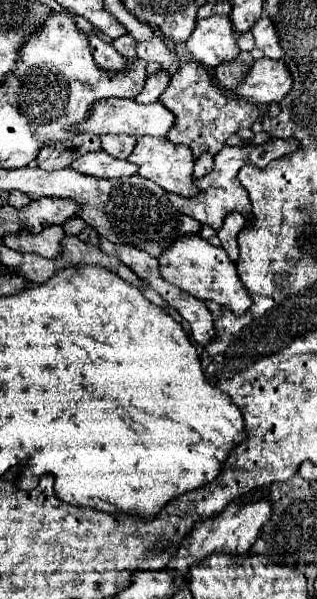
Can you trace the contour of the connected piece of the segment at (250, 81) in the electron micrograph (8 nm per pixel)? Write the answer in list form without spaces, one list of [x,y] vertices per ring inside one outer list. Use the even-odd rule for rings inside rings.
[[[261,58],[249,72],[243,74],[235,88],[239,98],[247,98],[253,104],[273,104],[281,102],[291,90],[291,76],[281,60]]]

